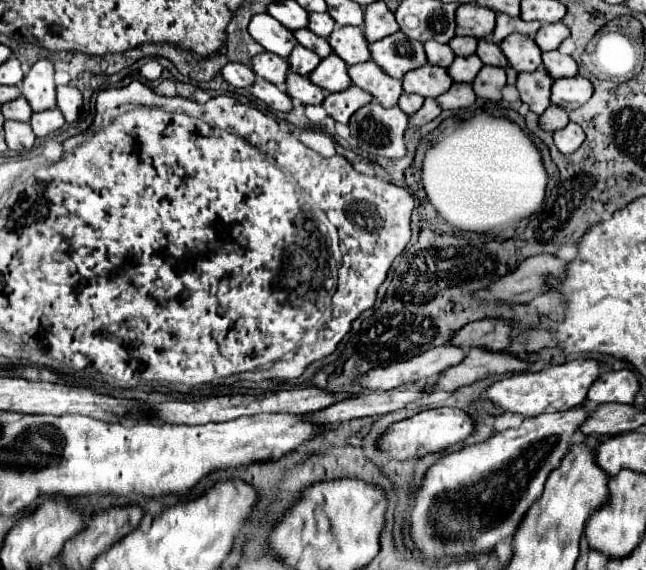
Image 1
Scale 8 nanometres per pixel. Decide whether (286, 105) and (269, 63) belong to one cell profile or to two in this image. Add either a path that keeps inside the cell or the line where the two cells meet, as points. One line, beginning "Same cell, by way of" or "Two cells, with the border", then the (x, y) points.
Two cells, with the border (257, 78), (266, 79), (266, 81), (270, 81), (270, 83), (274, 83), (274, 85), (277, 85), (280, 89), (285, 90)

